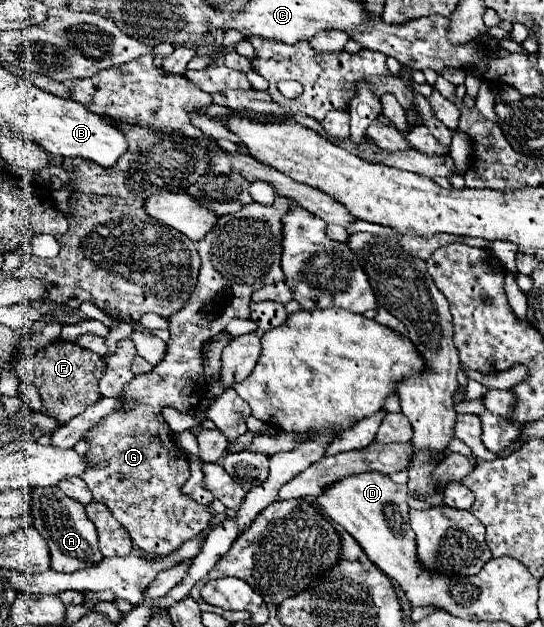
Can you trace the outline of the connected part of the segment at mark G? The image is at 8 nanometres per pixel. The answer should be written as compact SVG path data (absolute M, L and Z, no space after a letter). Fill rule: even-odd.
M276 197L276 201L268 207L260 203L250 203L242 207L236 213L218 217L214 229L198 243L200 251L200 275L194 293L190 295L188 305L178 311L178 315L172 315L170 321L170 339L164 361L154 367L146 375L136 375L124 389L124 409L108 415L108 419L94 427L90 435L86 437L90 441L90 449L86 455L90 459L98 459L98 467L86 471L82 477L88 485L88 489L94 495L94 501L104 503L112 515L126 527L136 547L140 547L146 555L164 557L170 551L178 549L186 539L192 539L200 531L212 525L212 513L208 505L202 505L194 501L190 495L182 493L184 483L190 477L188 469L188 455L176 447L174 433L170 427L162 421L160 409L170 405L178 411L190 411L192 407L198 407L200 401L206 397L208 385L204 383L204 371L202 371L202 347L206 341L210 341L214 335L222 333L226 325L232 319L248 319L250 317L250 297L256 289L264 285L272 285L278 281L284 281L284 271L280 267L280 255L282 255L282 217L292 209L292 199L288 197Z

